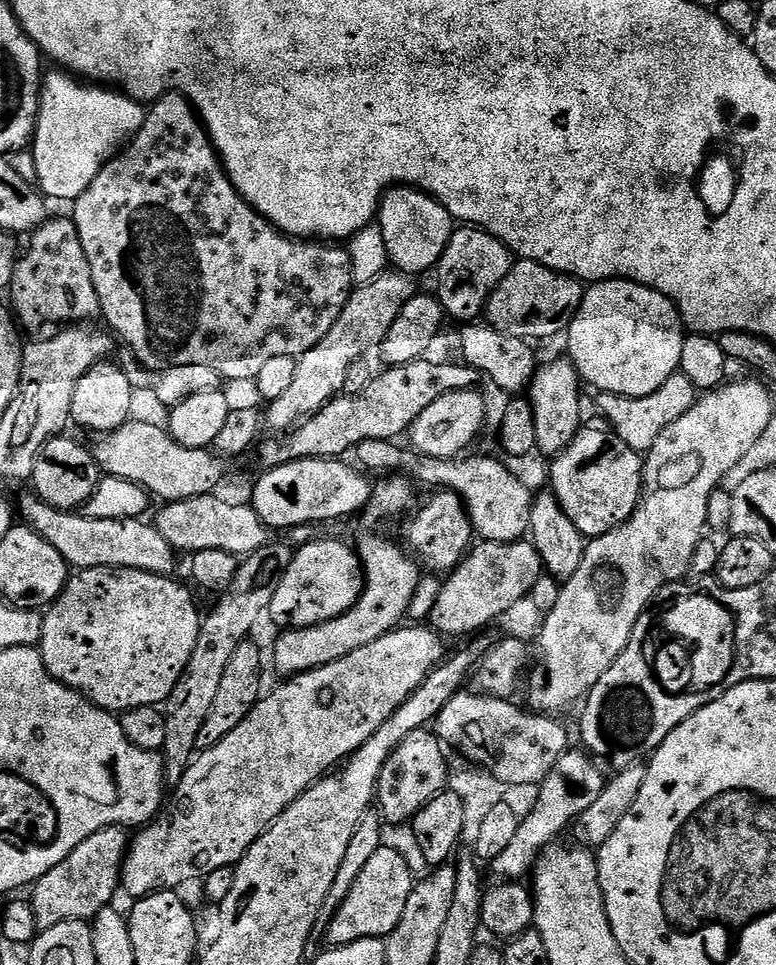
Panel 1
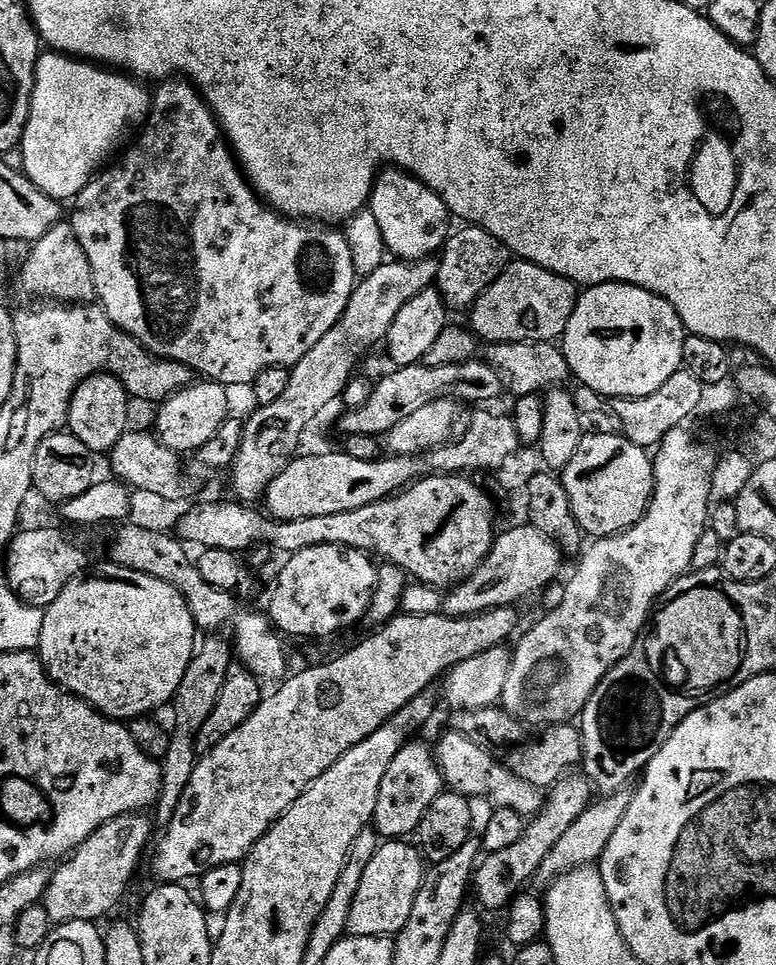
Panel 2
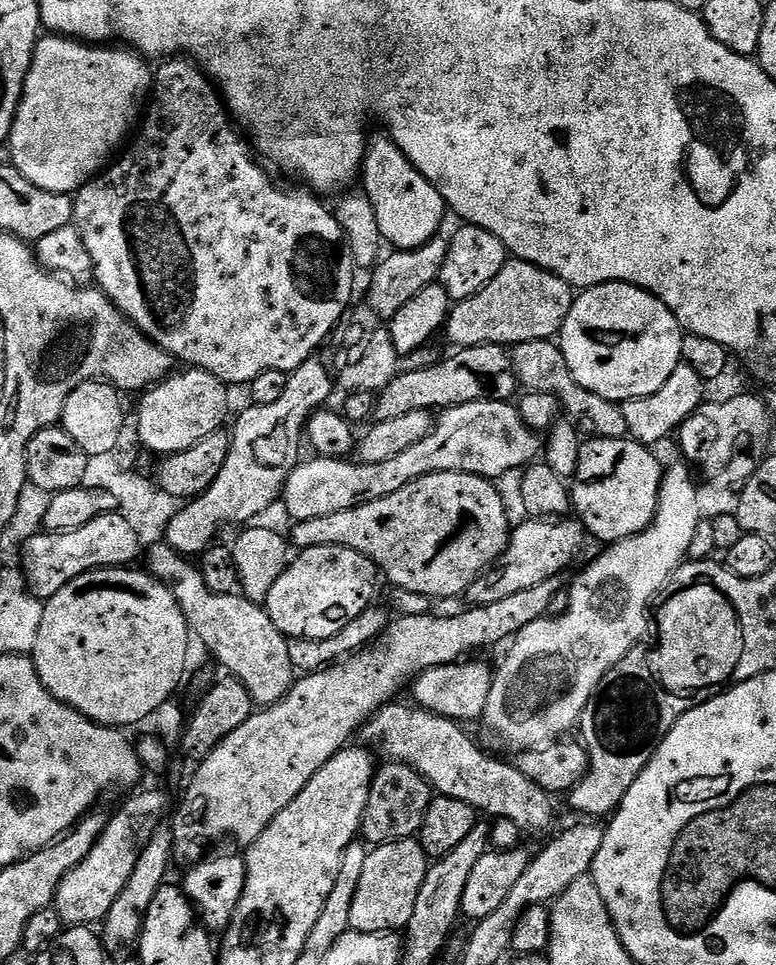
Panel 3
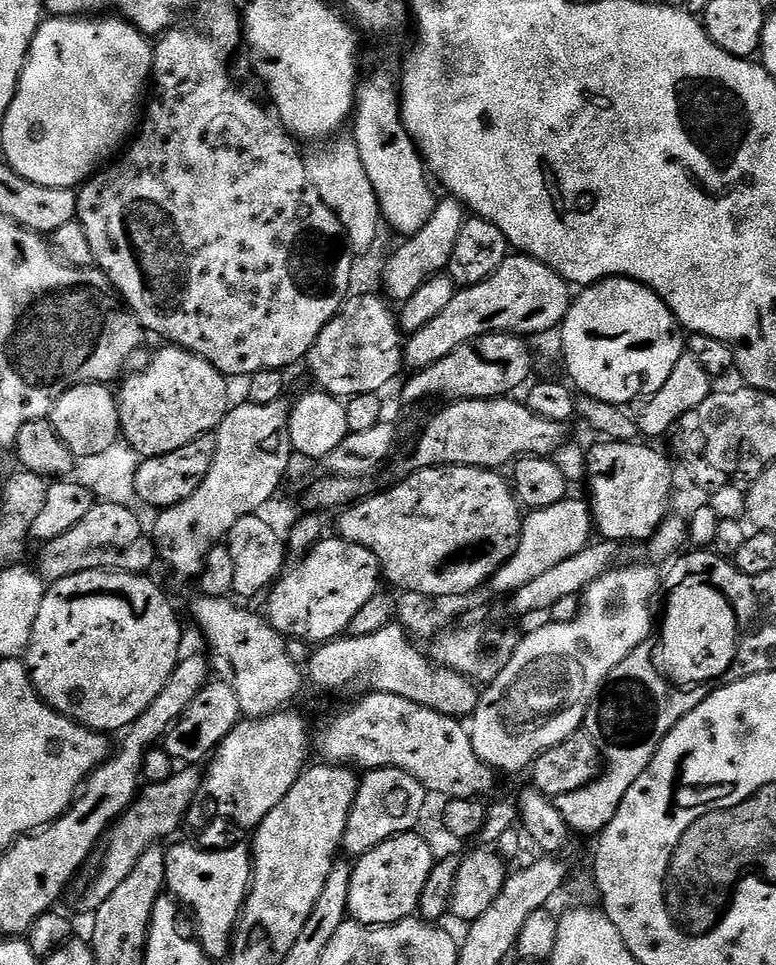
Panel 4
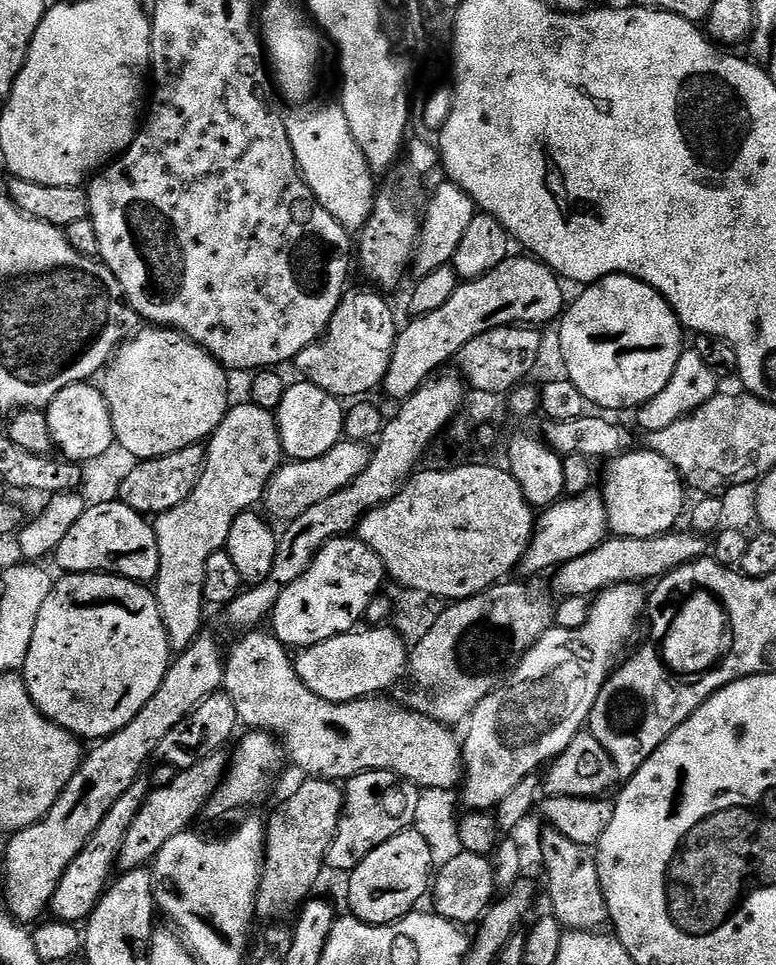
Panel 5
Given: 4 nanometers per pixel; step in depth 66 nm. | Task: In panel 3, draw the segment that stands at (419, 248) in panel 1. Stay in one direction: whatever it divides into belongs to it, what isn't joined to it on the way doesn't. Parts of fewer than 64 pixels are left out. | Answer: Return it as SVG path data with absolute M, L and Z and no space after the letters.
M381 134L367 141L362 165L362 184L364 180L363 193L374 206L374 214L378 214L378 226L381 237L388 240L396 250L407 250L410 248L421 248L426 242L430 242L435 236L441 235L440 227L444 224L444 212L446 205L442 194L419 172L412 160L402 152L391 136Z

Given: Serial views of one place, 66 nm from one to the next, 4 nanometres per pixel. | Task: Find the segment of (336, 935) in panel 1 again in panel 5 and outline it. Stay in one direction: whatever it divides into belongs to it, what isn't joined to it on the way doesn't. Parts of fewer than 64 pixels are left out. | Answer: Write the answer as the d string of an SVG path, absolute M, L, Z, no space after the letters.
M409 830L402 834L394 834L390 842L382 842L357 868L347 877L348 880L348 904L351 915L358 920L365 920L367 924L395 924L409 912L417 907L416 904L424 895L429 895L430 885L434 880L434 865L431 860L431 848L426 839L415 830Z

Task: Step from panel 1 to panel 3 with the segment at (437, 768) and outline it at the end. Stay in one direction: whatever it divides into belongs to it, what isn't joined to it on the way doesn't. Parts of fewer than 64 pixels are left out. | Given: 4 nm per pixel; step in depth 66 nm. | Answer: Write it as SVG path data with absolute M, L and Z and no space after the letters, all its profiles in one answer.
M388 762L372 780L370 802L366 802L366 814L360 824L363 839L375 846L415 837L423 826L433 799L433 789L419 772L403 762Z

